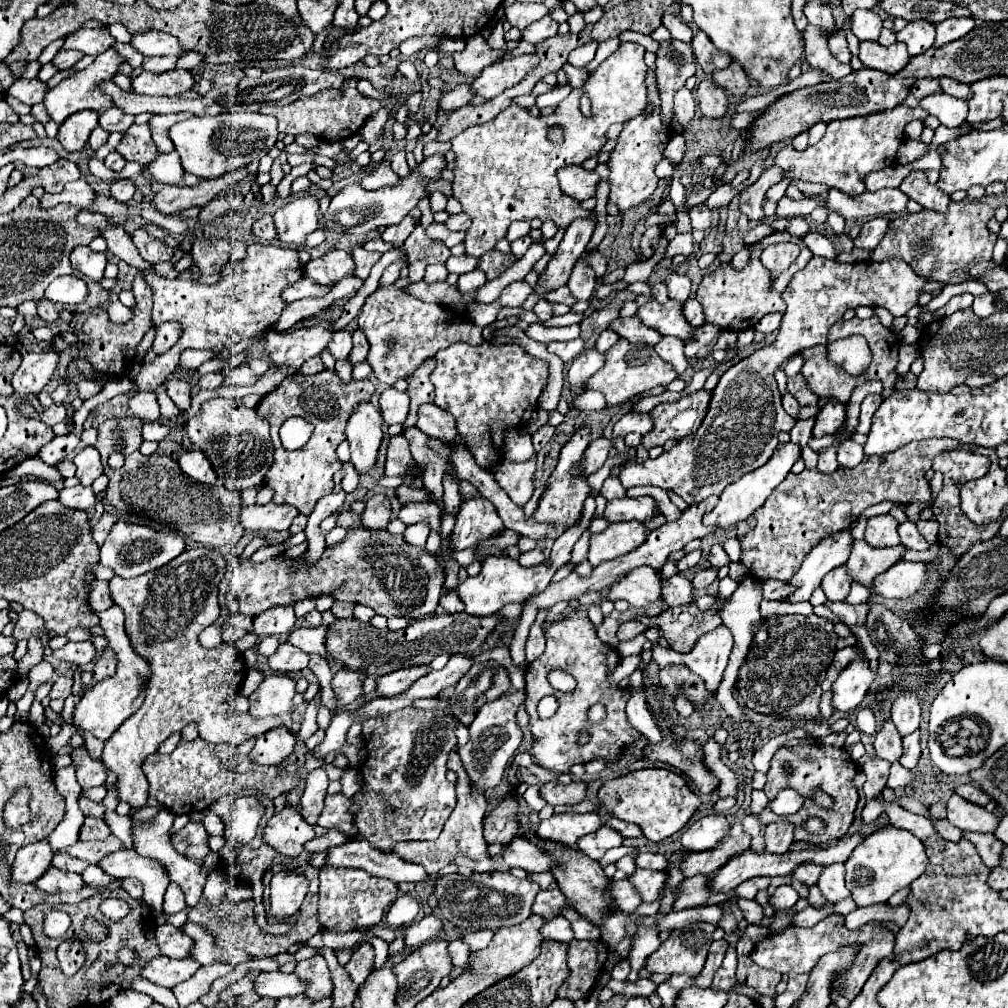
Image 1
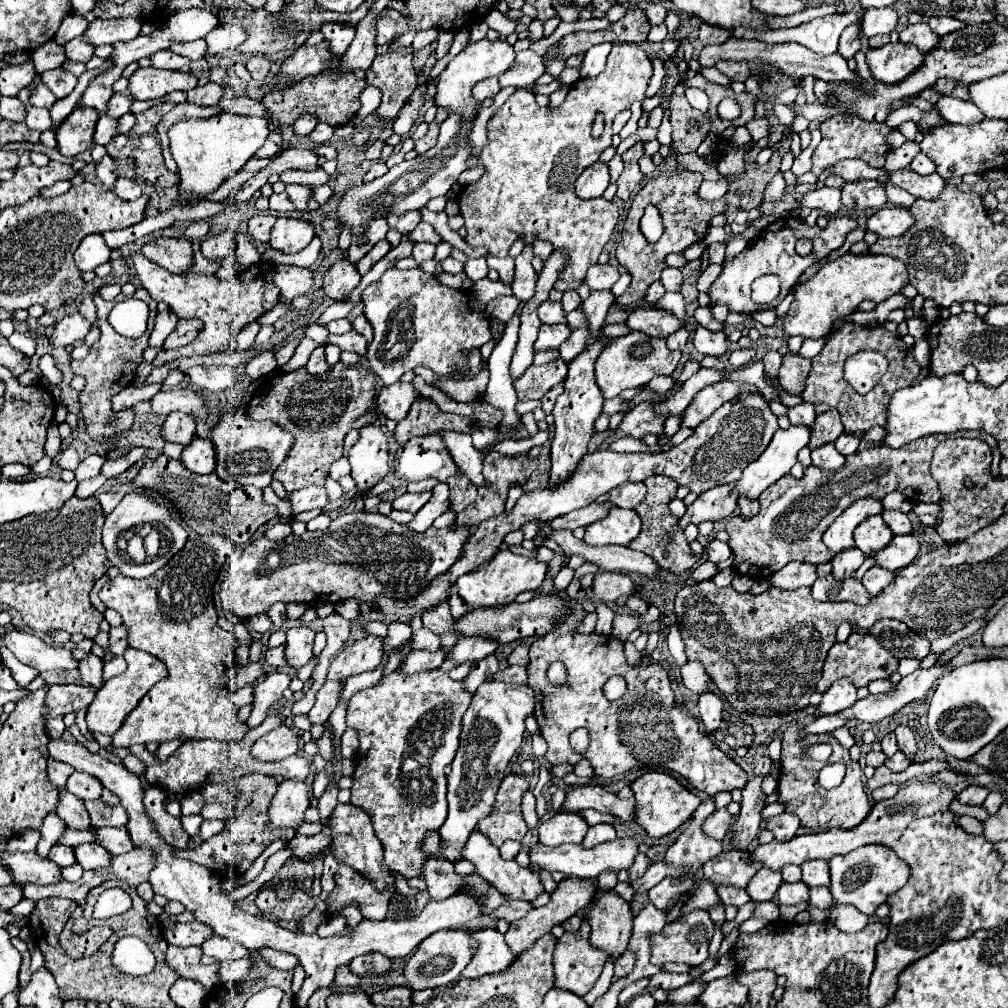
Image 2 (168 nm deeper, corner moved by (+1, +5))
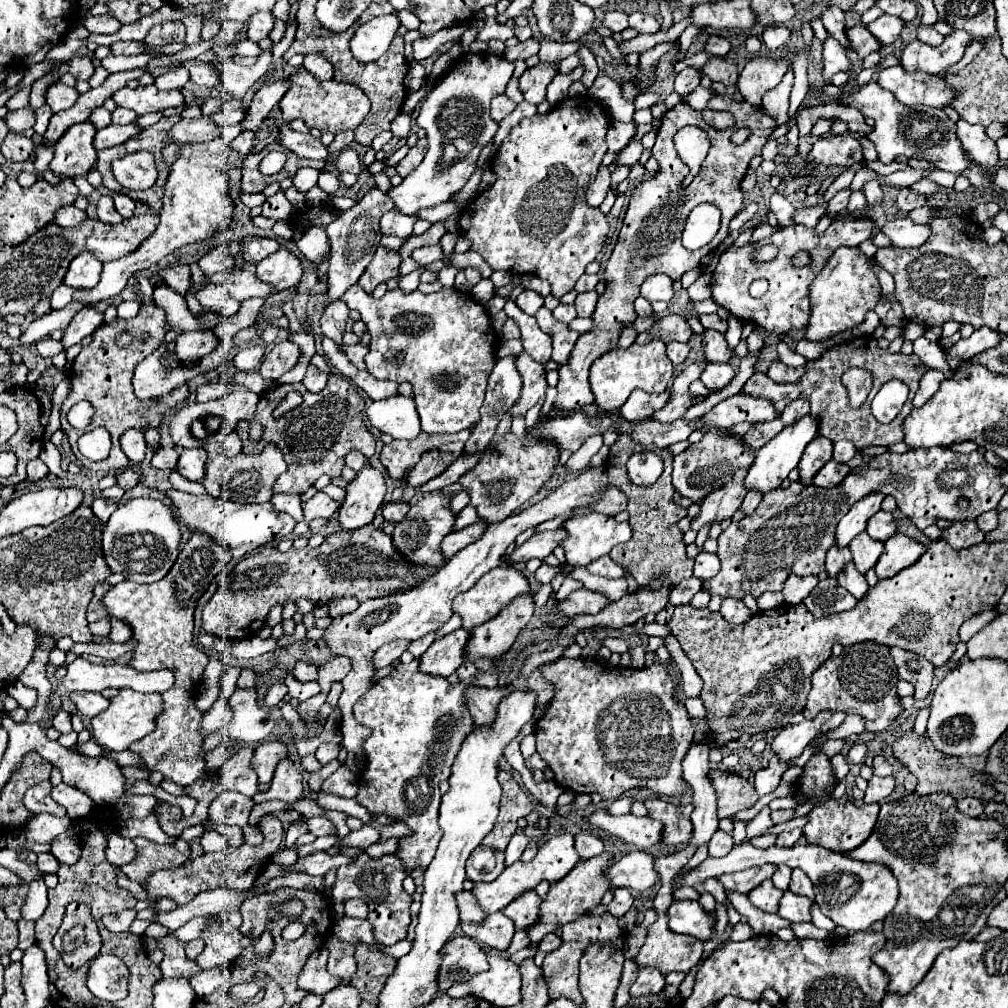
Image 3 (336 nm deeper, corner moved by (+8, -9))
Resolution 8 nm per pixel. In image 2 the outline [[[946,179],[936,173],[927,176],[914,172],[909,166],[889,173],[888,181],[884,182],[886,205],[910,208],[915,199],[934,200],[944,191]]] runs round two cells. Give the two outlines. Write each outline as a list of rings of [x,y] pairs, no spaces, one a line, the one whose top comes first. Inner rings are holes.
[[[909,166],[900,168],[889,173],[888,181],[894,183],[895,186],[901,188],[915,199],[934,200],[944,191],[946,179],[941,179],[936,173],[927,176],[914,172]]]
[[[884,182],[884,188],[887,197],[886,205],[901,206],[909,209],[915,203],[915,198],[910,192],[898,188],[892,182]]]

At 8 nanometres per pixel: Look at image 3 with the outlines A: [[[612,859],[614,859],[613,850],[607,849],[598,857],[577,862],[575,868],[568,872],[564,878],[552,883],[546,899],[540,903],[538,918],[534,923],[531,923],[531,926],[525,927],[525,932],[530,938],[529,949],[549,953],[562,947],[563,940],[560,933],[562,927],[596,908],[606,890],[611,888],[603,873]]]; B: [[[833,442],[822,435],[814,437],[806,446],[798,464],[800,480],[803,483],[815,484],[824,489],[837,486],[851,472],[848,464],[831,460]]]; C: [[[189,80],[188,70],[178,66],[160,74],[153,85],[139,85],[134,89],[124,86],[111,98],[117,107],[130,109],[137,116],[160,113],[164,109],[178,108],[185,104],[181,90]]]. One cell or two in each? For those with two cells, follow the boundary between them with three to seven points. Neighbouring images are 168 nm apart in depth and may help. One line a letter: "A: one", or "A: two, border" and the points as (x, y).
A: two, border (559, 932), (556, 930), (548, 933), (537, 944), (537, 948)
B: two, border (830, 460), (812, 477), (811, 483)
C: two, border (153, 85), (162, 90), (180, 90)

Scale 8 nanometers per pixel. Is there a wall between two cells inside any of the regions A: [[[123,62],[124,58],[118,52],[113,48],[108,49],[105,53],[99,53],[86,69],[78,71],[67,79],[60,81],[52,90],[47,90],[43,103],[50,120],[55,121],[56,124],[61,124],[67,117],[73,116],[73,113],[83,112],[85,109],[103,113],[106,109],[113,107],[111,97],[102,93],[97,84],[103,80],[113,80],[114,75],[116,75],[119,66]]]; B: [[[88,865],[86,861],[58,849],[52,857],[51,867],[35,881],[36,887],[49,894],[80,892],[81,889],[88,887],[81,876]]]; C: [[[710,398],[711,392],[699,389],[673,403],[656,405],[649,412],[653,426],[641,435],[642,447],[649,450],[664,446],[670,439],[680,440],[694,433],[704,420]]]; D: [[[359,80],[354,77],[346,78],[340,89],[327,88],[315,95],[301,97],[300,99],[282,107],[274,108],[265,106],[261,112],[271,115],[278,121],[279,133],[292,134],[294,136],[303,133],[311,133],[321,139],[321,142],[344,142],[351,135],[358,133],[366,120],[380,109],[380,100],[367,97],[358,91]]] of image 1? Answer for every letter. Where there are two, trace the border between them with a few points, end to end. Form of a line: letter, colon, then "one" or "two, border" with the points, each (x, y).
A: one
B: two, border (51, 866), (66, 871), (80, 874)
C: one
D: one

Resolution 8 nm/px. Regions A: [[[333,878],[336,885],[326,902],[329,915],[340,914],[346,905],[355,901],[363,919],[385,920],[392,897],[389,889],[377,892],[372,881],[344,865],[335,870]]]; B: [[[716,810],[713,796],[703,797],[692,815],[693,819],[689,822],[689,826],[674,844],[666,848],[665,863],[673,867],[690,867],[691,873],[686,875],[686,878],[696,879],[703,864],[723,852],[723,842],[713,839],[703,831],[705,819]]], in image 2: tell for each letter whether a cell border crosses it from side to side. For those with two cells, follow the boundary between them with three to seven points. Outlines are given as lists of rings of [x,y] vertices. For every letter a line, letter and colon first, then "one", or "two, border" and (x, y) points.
A: one
B: one

